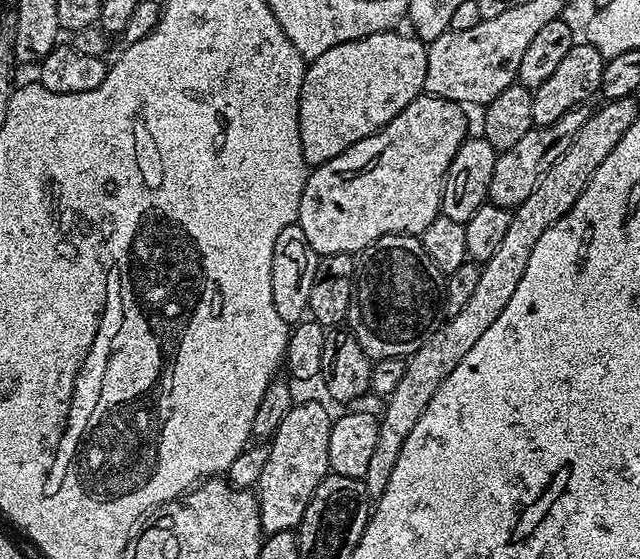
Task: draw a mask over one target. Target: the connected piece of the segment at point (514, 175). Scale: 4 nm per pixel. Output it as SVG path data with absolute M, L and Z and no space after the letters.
M585 105L577 106L575 110L570 110L560 120L556 120L547 126L534 126L528 132L524 132L519 142L512 144L512 148L501 151L496 160L496 168L492 168L492 184L490 185L489 201L496 206L513 208L524 204L528 196L532 196L532 188L568 152L572 140L576 140L576 132L584 128L584 124L590 119L591 111Z

